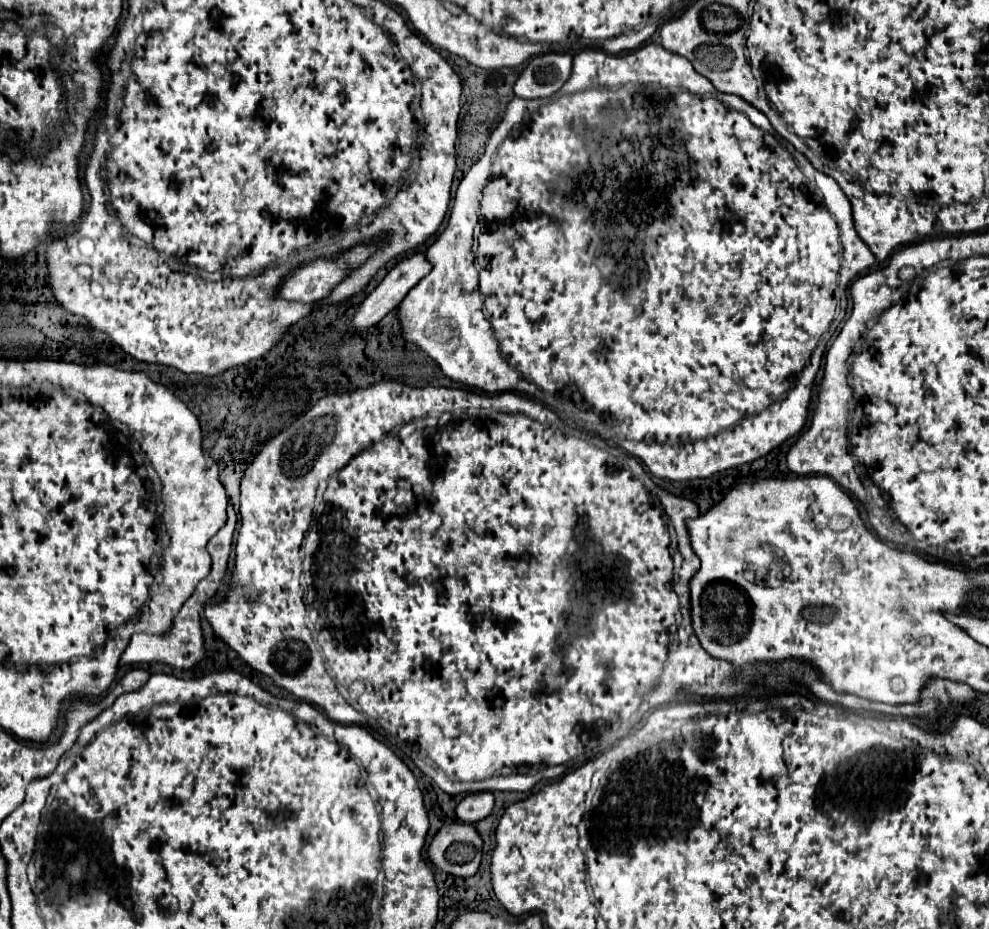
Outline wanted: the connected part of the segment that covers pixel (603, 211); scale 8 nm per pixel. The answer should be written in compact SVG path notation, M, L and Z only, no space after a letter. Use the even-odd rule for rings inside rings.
M648 42L640 46L640 50L628 52L624 56L622 54L612 56L606 54L604 50L578 52L574 56L572 74L558 96L552 96L548 100L522 100L522 98L510 100L506 114L490 135L481 159L462 178L456 190L448 226L426 250L426 256L434 268L406 294L406 298L398 306L404 338L418 344L430 358L434 358L450 380L466 384L468 388L480 388L490 394L510 390L542 402L544 402L544 392L548 392L548 406L552 404L550 408L580 422L588 432L594 432L600 438L610 438L610 436L612 440L620 438L618 446L624 448L628 454L640 458L646 464L646 468L658 478L676 480L676 482L708 478L716 472L766 456L772 448L780 446L784 440L800 434L800 430L808 420L808 406L812 400L812 388L818 374L818 366L810 356L820 336L826 332L826 328L830 326L829 332L835 331L846 314L844 312L846 294L842 294L840 298L842 310L834 318L836 286L838 292L846 292L852 278L858 276L858 270L868 270L876 264L876 256L868 250L868 244L864 244L864 240L854 230L850 200L844 196L840 186L830 176L818 172L810 164L810 160L804 158L800 152L796 158L800 160L800 164L796 164L792 154L780 142L780 138L768 132L768 126L770 122L760 110L756 110L754 106L750 106L746 100L738 96L728 96L718 92L712 86L712 82L700 76L684 56L666 50L662 44ZM622 80L624 84L626 82L638 82L638 84L628 84L628 88L614 88L614 86L622 86ZM640 84L682 86L682 88L640 88ZM808 180L820 188L824 198L822 204L820 202L816 204L818 188L810 186ZM478 223L480 223L480 234L478 234L478 250L475 253L475 247L472 247L474 242L472 228ZM504 360L512 368L504 368Z

